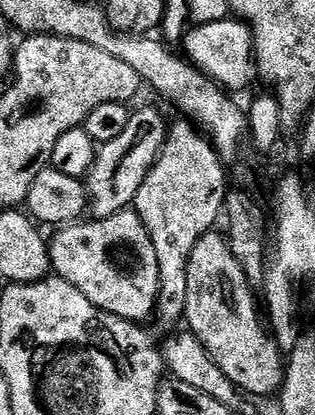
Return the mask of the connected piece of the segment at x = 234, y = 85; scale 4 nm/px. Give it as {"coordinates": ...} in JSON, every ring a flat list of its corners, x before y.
{"coordinates":[[230,18,190,27,183,37,184,44,184,59,226,92,238,94,255,80,257,58,253,55,253,32,243,20]]}

